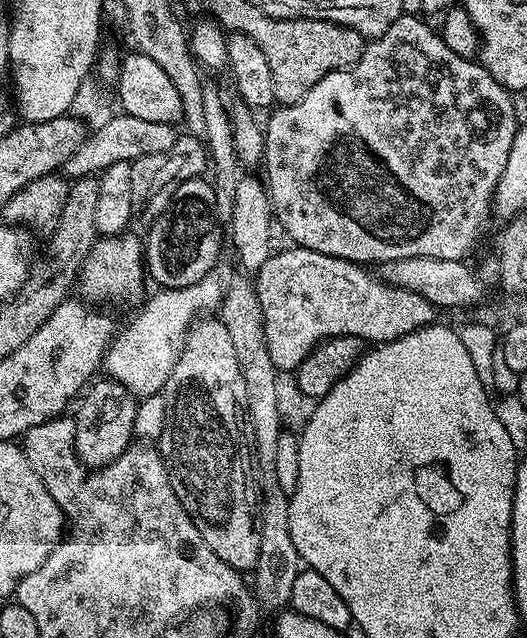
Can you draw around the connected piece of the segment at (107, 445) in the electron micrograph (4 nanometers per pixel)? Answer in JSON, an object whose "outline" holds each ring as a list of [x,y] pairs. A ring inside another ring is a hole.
{"outline":[[[96,379],[83,390],[78,404],[75,406],[74,420],[76,434],[74,447],[78,459],[83,465],[99,467],[114,463],[118,455],[122,455],[134,441],[134,415],[136,414],[137,398],[122,383],[111,379]]]}

